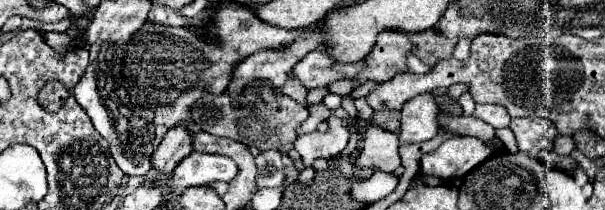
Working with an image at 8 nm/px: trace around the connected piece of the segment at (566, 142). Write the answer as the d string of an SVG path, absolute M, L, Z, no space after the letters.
M558 135L558 137L554 139L554 151L556 151L558 155L570 155L574 149L576 149L576 143L574 143L572 137L562 137L562 135Z

